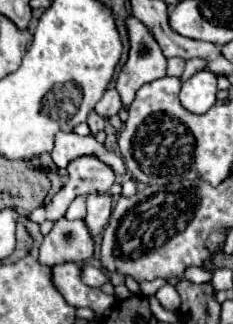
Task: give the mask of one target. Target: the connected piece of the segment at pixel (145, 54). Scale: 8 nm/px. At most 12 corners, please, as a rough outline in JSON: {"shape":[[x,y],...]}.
{"shape":[[128,17],[130,55],[116,89],[128,107],[142,85],[166,75],[150,31]]}

